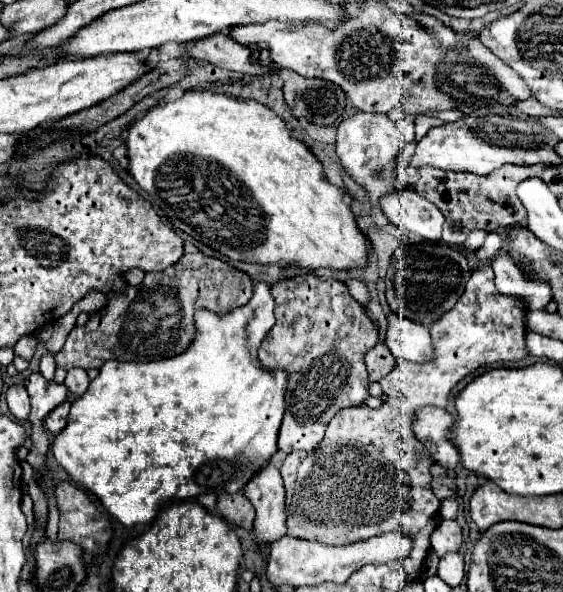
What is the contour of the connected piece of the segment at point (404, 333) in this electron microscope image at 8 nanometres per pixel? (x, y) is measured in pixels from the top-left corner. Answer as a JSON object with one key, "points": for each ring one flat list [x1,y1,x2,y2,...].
{"points":[[395,312,389,314,387,318,389,328,387,328,385,345,397,361,407,360,407,362,429,362,433,360,433,342,429,328,403,320]]}

